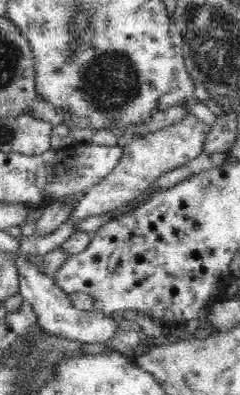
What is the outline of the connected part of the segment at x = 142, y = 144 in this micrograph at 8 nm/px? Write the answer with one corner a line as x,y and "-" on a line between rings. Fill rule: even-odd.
190,113
184,120
168,128
161,128
156,132
145,134
140,139
136,136
123,148
123,156
120,158
118,166
79,200
66,222
62,222
52,234
45,237
40,237
36,233
28,238
18,237
20,250
27,252
27,254
42,255
58,249
63,242
79,231
77,224
82,219
106,214
124,206
128,200
134,200
138,194
142,194
158,176
162,176
169,170
182,167
197,158
203,152
202,144
204,144
210,129

